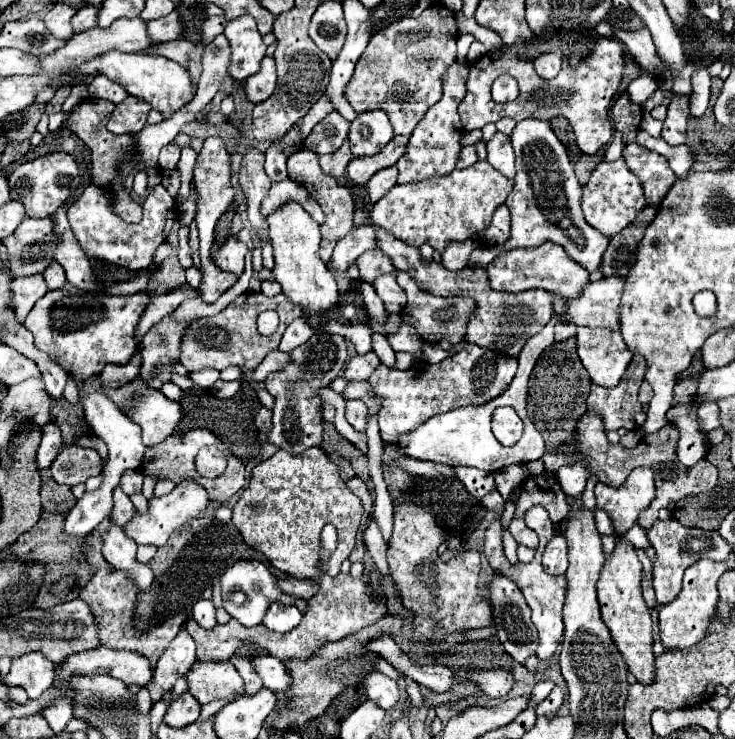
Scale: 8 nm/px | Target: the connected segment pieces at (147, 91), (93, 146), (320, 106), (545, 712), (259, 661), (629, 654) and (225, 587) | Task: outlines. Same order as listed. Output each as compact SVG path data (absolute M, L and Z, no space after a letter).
M108 50L104 54L94 56L92 60L84 62L74 70L74 74L102 74L112 82L120 84L130 96L142 98L152 104L154 110L162 112L164 118L170 118L176 110L180 110L192 96L194 88L188 78L188 70L176 64L174 60L158 54L144 54L144 52L118 52Z
M86 100L82 104L78 104L70 116L68 116L68 128L72 134L76 134L92 152L92 180L98 186L108 186L116 174L116 166L118 160L124 156L124 152L128 150L128 146L132 144L132 134L124 134L124 136L116 136L112 132L108 132L106 128L106 120L108 114L112 112L114 104L108 100Z
M322 96L314 106L312 106L312 110L308 112L308 118L304 118L300 124L302 124L302 140L310 134L310 130L322 120L322 118L326 118L330 112L334 112L336 108L332 106L332 102L328 102L328 98L326 96Z
M556 686L552 690L552 694L536 706L536 716L540 718L540 716L554 716L554 714L558 714L558 710L562 708L562 702L564 702L564 690Z
M254 656L252 666L262 678L264 688L268 690L286 690L290 686L290 676L284 664L274 656Z
M616 542L616 548L612 552L612 558L606 560L600 580L598 580L598 602L600 602L600 614L604 624L610 630L612 640L616 642L618 652L622 654L628 672L636 676L640 684L652 684L656 678L654 668L654 652L652 652L652 620L650 620L650 608L646 606L640 590L642 580L642 566L636 558L634 546L630 542Z
M240 560L222 574L222 600L224 600L222 606L226 608L226 612L232 618L240 620L244 626L258 626L272 602L282 602L282 604L288 604L288 606L296 606L300 612L306 612L306 608L308 608L306 600L290 596L284 590L280 590L276 576L262 562L256 562L256 560L254 562Z

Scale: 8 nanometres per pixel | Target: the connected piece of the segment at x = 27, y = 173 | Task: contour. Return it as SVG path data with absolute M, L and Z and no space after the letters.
M52 152L52 154L40 156L38 160L24 162L8 176L12 200L22 202L26 208L26 214L30 218L52 216L66 202L66 198L76 190L78 182L80 182L78 166L76 166L74 158L66 152Z

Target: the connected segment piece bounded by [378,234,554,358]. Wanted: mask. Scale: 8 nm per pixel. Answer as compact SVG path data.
M380 234L380 242L378 248L392 258L396 270L404 270L408 272L418 288L422 292L434 294L434 296L470 296L472 300L476 300L476 310L470 316L466 334L464 334L464 342L488 348L498 352L500 356L508 356L508 358L518 358L524 342L538 334L552 318L552 298L554 294L548 294L546 290L524 290L524 292L504 292L504 290L494 290L488 282L488 274L486 268L462 268L462 270L446 270L442 264L422 264L420 260L420 250L414 246L408 246L406 242L388 238L388 234Z

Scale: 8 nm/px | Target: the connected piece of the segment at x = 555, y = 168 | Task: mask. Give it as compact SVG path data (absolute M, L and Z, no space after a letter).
M536 118L518 122L510 140L516 154L516 184L506 198L506 206L512 214L512 234L508 238L510 250L554 242L560 244L568 256L580 262L588 272L600 270L608 238L598 230L592 230L592 226L588 226L584 220L580 208L582 186L574 176L574 168L564 144L556 138L548 122Z

